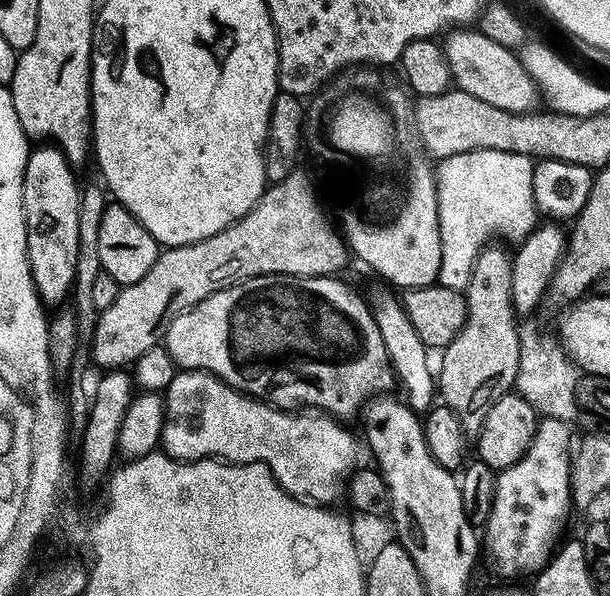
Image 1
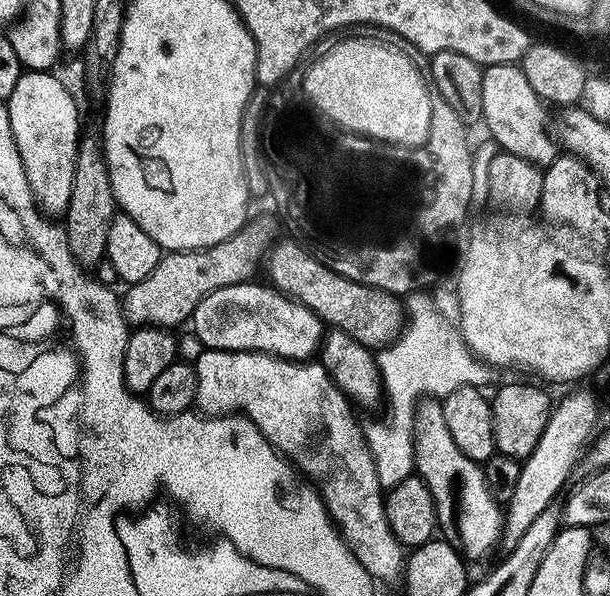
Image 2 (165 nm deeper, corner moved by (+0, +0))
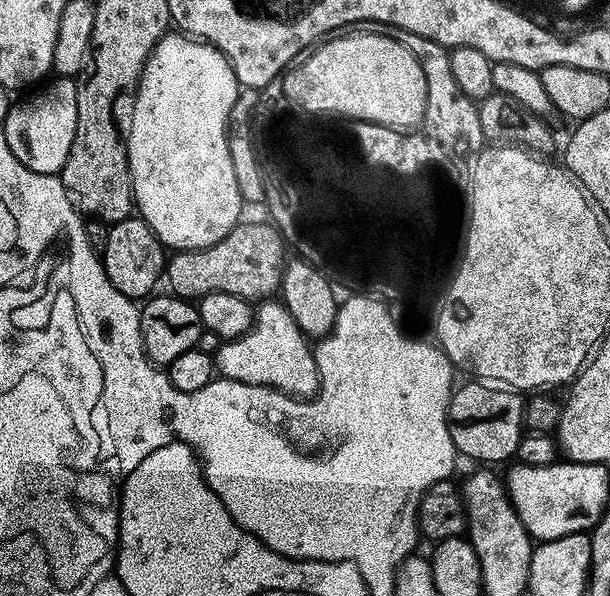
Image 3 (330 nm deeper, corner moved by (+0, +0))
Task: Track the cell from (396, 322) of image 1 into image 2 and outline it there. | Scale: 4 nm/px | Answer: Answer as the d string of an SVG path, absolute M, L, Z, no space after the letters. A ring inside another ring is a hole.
M421 399L416 405L412 430L414 472L428 487L432 500L436 503L439 527L443 531L445 528L446 531L453 532L460 539L459 547L469 561L486 559L501 543L505 513L502 511L501 501L494 498L486 482L483 467L477 461L466 458L462 450L458 450L458 442L454 442L450 426L446 426L444 405L439 399Z

